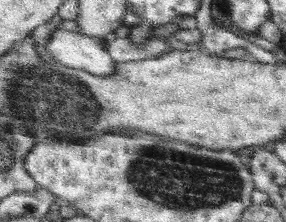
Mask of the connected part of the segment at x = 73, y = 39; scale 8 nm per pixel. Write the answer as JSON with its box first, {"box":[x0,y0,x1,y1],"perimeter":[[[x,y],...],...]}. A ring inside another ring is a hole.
{"box":[47,28,117,76],"perimeter":[[[61,28],[54,32],[47,47],[59,64],[99,76],[116,73],[117,60],[109,52],[107,43],[98,37]]]}

